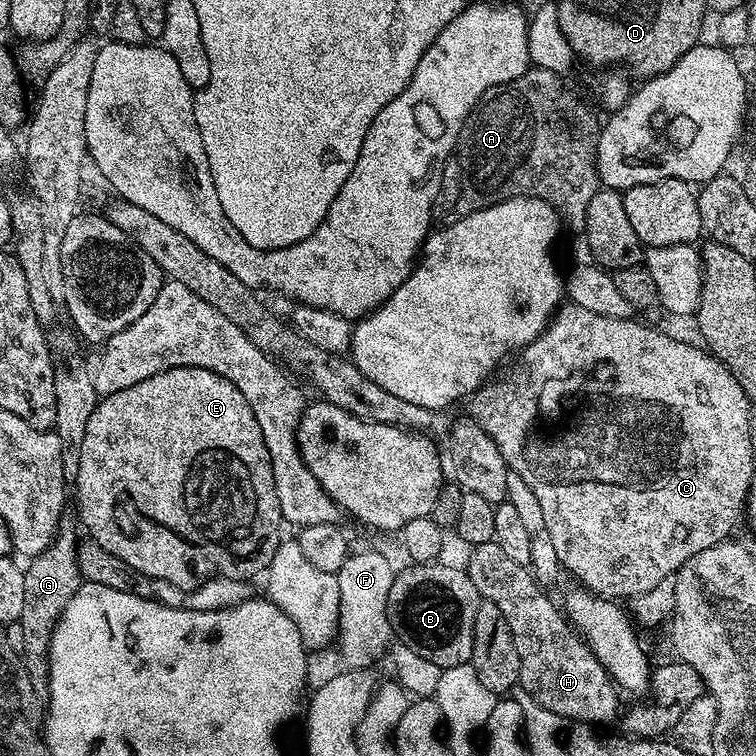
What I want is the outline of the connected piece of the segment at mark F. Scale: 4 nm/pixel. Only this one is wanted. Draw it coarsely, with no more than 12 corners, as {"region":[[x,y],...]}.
{"region":[[356,552],[336,573],[340,626],[307,653],[309,689],[371,669],[394,640],[396,572]]}

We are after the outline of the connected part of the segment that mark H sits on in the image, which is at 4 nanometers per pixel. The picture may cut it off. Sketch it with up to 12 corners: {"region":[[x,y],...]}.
{"region":[[495,542],[466,571],[514,634],[519,687],[605,726],[617,685],[528,565]]}

